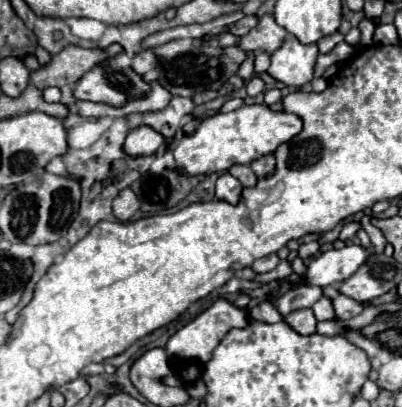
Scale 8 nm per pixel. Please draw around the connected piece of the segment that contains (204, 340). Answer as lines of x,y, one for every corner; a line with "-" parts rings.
220,298
208,310
204,310
200,316
196,316
190,324
186,324
174,336
170,336
170,340
166,344
166,352
172,360
178,360
178,362
194,360
198,364
206,364
212,358
212,350
218,346
218,342
224,338
224,334
232,328
246,328
248,322
250,322
250,318
248,318
246,310
234,306
226,298

